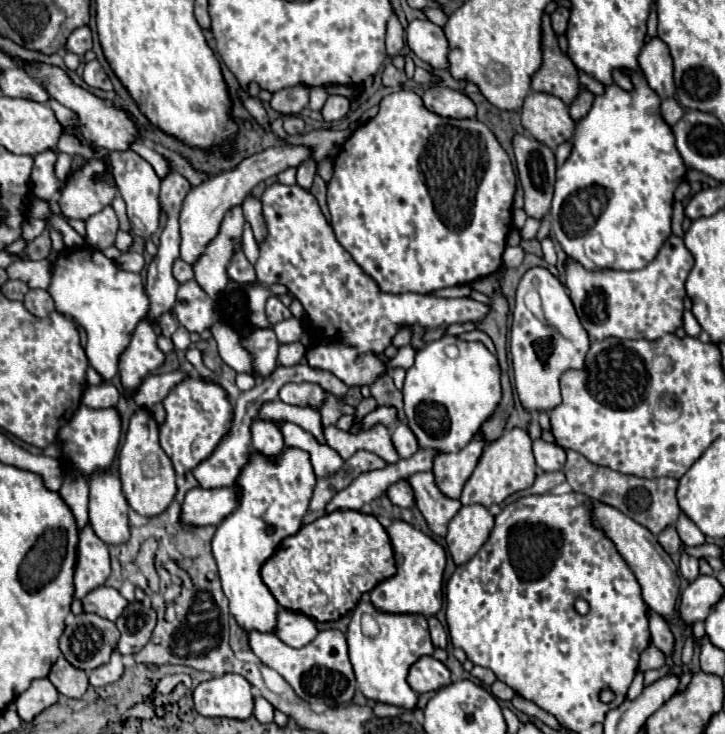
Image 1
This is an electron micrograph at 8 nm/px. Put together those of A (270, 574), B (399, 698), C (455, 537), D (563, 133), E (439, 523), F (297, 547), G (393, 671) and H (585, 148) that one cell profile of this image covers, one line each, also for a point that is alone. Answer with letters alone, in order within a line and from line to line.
A F
B G
C
D
E
H

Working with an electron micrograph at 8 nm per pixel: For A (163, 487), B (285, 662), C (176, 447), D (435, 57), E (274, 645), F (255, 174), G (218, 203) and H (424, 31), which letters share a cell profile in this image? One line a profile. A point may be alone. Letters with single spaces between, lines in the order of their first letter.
A
B E
C
D H
F G

